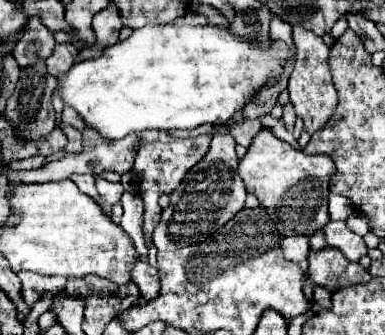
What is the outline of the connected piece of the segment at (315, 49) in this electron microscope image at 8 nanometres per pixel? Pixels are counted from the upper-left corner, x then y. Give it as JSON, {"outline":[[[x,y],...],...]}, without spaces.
{"outline":[[[293,25],[293,41],[297,47],[297,57],[295,57],[295,69],[289,77],[289,97],[297,117],[303,119],[305,129],[309,133],[315,133],[327,123],[327,119],[337,107],[337,91],[329,67],[329,45],[319,35],[315,35],[309,29],[303,29],[301,25]]]}

